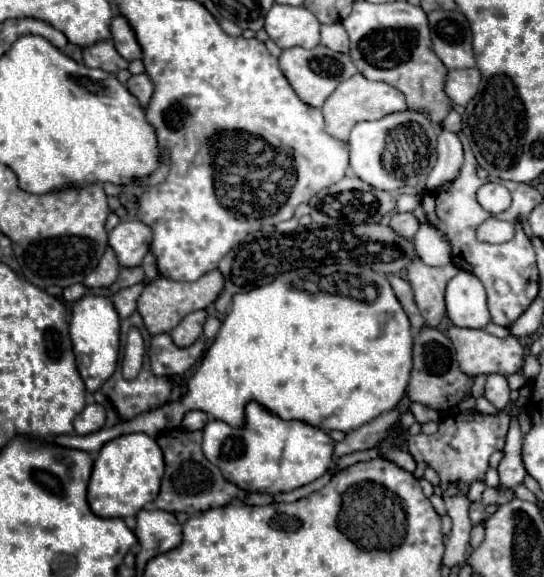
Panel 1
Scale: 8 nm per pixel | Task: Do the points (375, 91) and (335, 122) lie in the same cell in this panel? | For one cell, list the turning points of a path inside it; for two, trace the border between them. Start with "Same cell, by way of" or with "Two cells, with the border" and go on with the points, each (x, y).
Same cell, by way of (346, 108)

